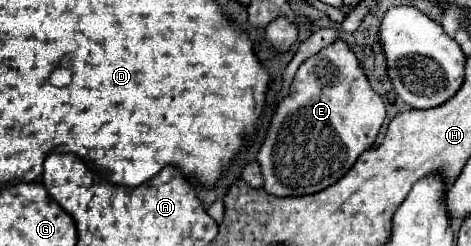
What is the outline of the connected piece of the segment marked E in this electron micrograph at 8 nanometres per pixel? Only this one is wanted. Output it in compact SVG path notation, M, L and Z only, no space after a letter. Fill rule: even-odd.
M335 40L299 66L289 96L279 104L271 120L267 136L257 154L265 180L263 188L273 196L303 196L329 188L349 172L361 152L373 146L383 120L385 104L369 86L357 56L343 40Z

